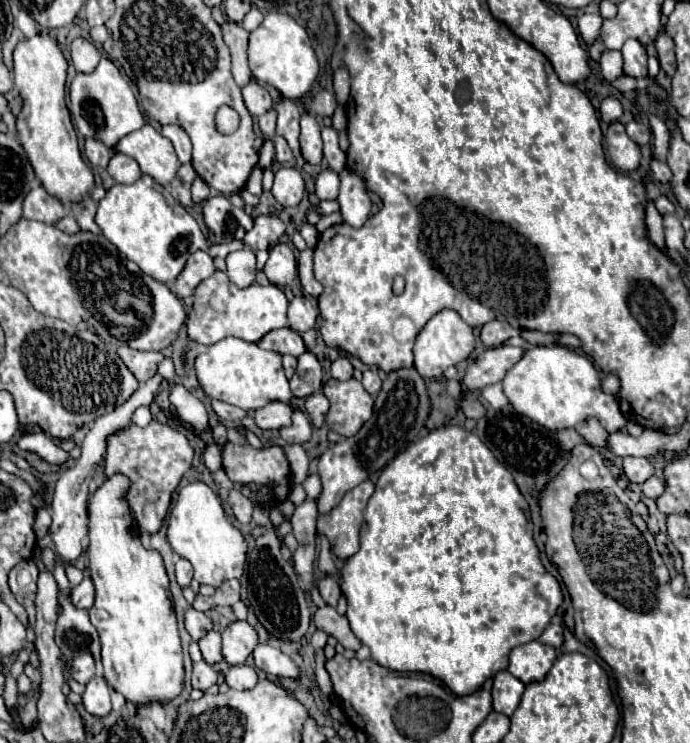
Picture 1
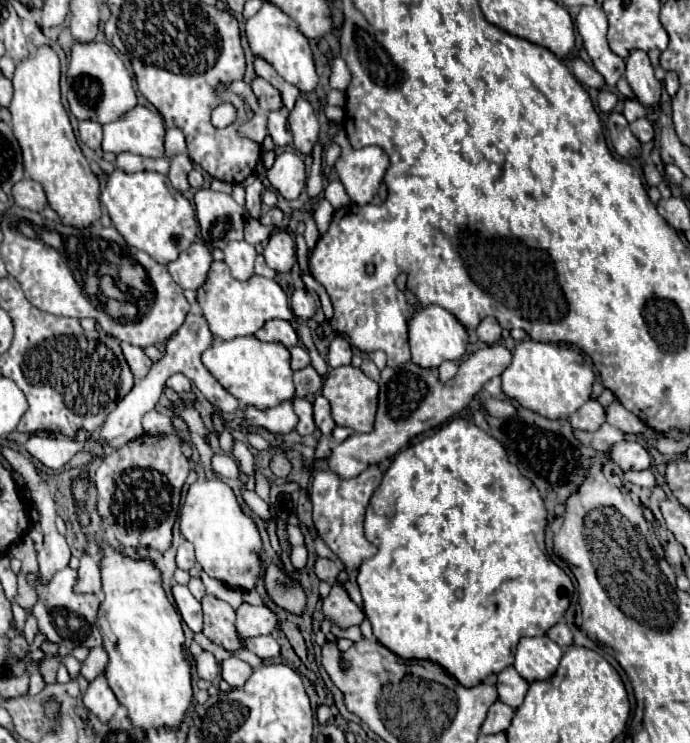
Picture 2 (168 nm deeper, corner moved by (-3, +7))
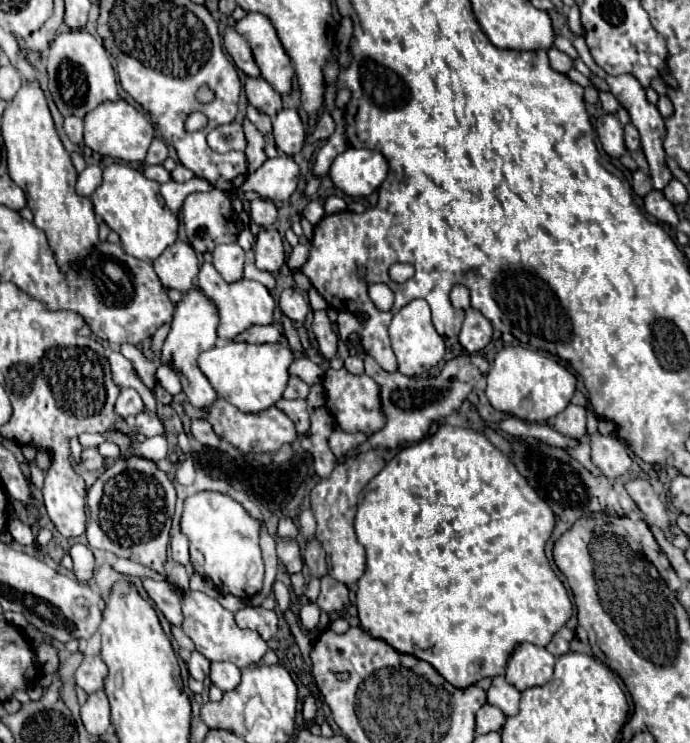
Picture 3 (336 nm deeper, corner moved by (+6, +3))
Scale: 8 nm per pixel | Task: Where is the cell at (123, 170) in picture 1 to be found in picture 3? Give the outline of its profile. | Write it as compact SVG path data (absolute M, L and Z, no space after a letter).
M143 163L141 165L141 171L143 171L143 175L147 177L147 179L153 179L153 181L157 181L157 183L165 183L171 175L163 169L163 165L147 165L147 163Z

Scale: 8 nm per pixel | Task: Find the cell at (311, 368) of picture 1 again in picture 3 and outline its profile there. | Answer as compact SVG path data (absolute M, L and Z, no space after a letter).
M289 377L289 385L283 393L285 399L305 399L309 393L309 385L305 381L301 381L299 377Z

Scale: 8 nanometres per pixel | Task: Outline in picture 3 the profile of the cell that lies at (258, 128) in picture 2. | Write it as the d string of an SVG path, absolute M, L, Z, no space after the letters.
M227 123L217 129L213 129L207 135L207 143L213 151L217 153L227 153L227 151L245 151L247 139L243 133L243 127L239 123Z

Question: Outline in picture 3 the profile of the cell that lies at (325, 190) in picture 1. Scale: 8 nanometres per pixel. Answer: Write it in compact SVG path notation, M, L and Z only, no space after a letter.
M331 195L331 197L325 199L325 213L327 213L327 215L337 213L337 211L345 211L345 209L347 209L347 203L345 203L341 197Z

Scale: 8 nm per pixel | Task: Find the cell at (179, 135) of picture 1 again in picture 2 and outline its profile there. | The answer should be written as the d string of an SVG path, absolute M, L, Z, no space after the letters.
M168 129L166 137L164 137L164 155L166 157L174 157L186 153L186 139L184 133L180 129Z

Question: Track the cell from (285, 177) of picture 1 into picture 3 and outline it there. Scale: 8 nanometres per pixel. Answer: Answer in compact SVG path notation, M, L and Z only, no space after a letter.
M281 155L267 159L255 173L247 177L241 191L255 191L269 201L287 201L297 189L299 165L293 156Z

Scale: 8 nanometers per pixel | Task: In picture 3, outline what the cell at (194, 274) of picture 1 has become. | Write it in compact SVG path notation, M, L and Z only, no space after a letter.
M175 241L175 245L167 247L161 257L153 261L153 267L165 287L187 293L197 277L199 261L189 243Z

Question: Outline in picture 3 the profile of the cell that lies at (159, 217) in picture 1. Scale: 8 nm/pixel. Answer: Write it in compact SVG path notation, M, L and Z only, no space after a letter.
M113 163L103 169L103 183L91 195L93 209L103 221L121 237L121 247L125 253L143 259L155 261L167 247L177 241L179 219L165 205L159 193L159 183L147 179L143 173L131 165Z

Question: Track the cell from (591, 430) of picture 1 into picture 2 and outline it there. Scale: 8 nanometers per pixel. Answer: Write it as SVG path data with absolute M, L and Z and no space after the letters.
M598 401L584 403L570 417L570 425L574 429L582 429L582 431L596 431L596 429L600 429L600 425L604 421L606 421L606 413L604 413L604 409L602 409L602 405Z

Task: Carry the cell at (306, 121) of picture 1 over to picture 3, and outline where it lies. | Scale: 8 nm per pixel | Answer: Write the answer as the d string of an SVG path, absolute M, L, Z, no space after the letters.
M281 109L275 115L275 145L285 155L295 155L303 149L305 127L295 109Z

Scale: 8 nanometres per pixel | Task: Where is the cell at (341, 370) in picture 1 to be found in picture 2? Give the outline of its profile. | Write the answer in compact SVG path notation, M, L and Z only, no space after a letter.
M336 335L332 341L330 341L330 349L328 349L328 365L334 369L334 367L342 367L342 365L348 365L352 359L352 349L350 349L350 343L342 337L342 335Z

